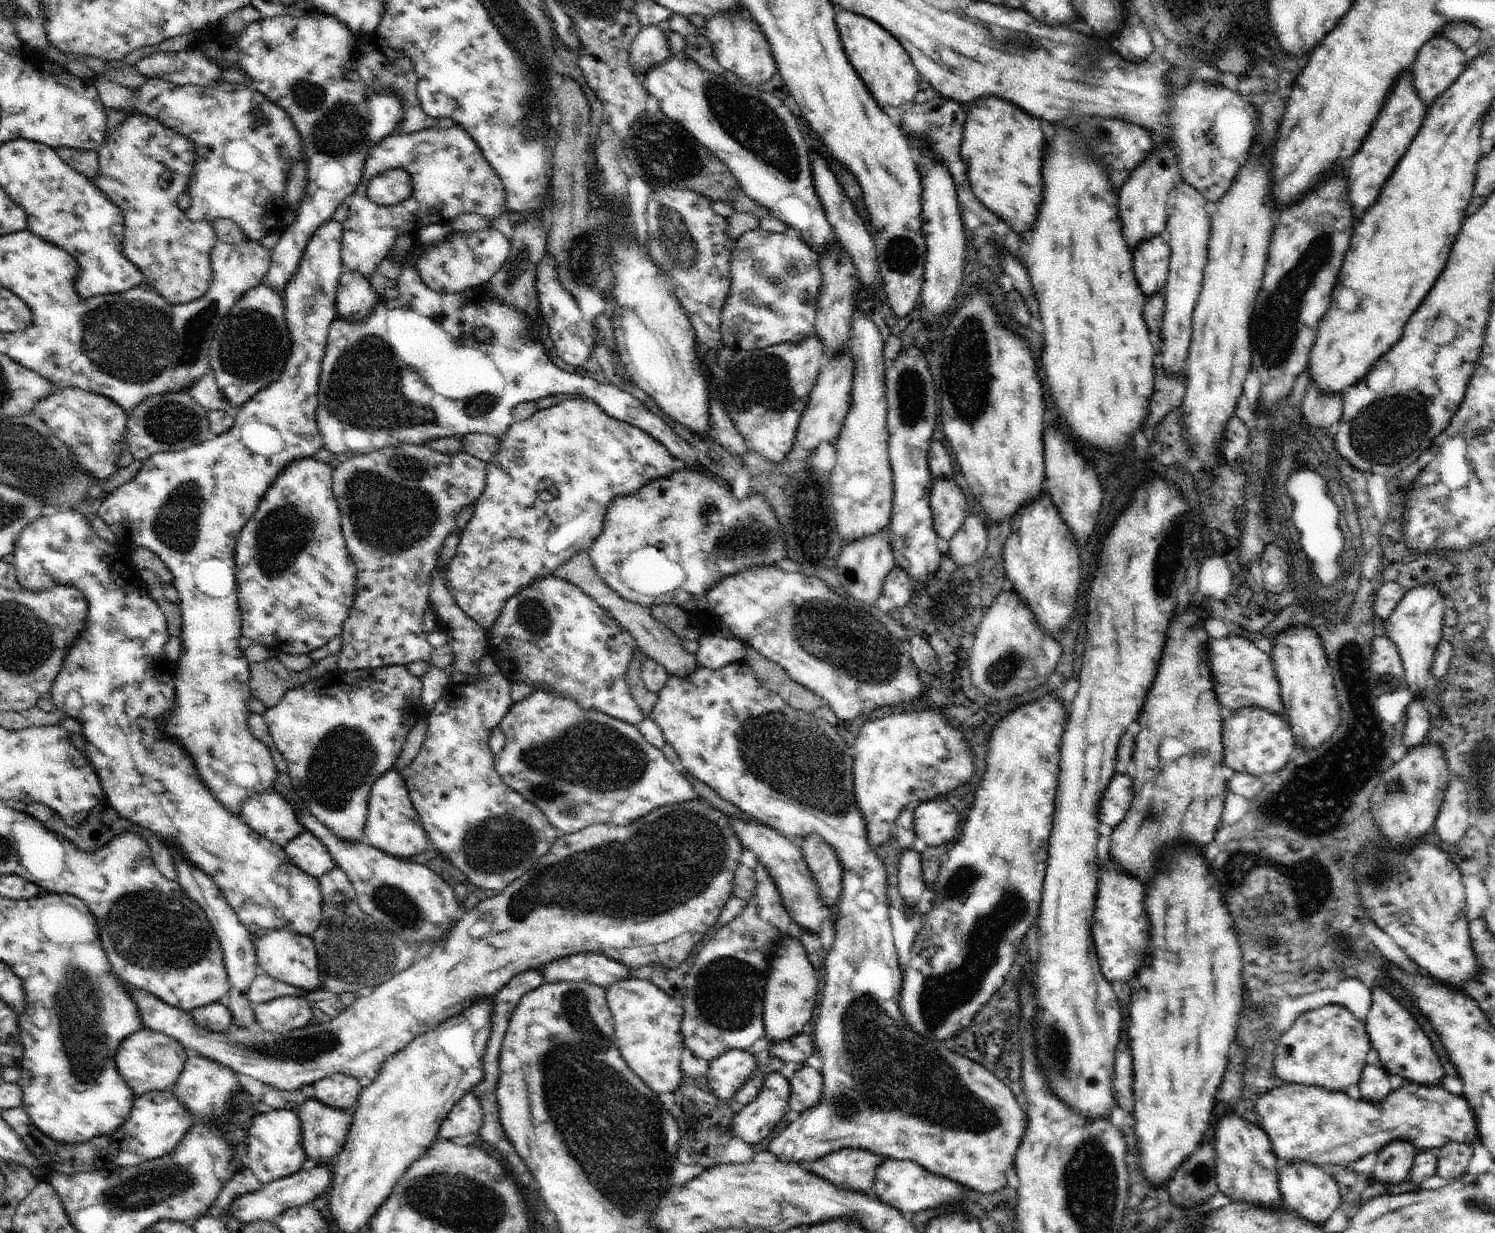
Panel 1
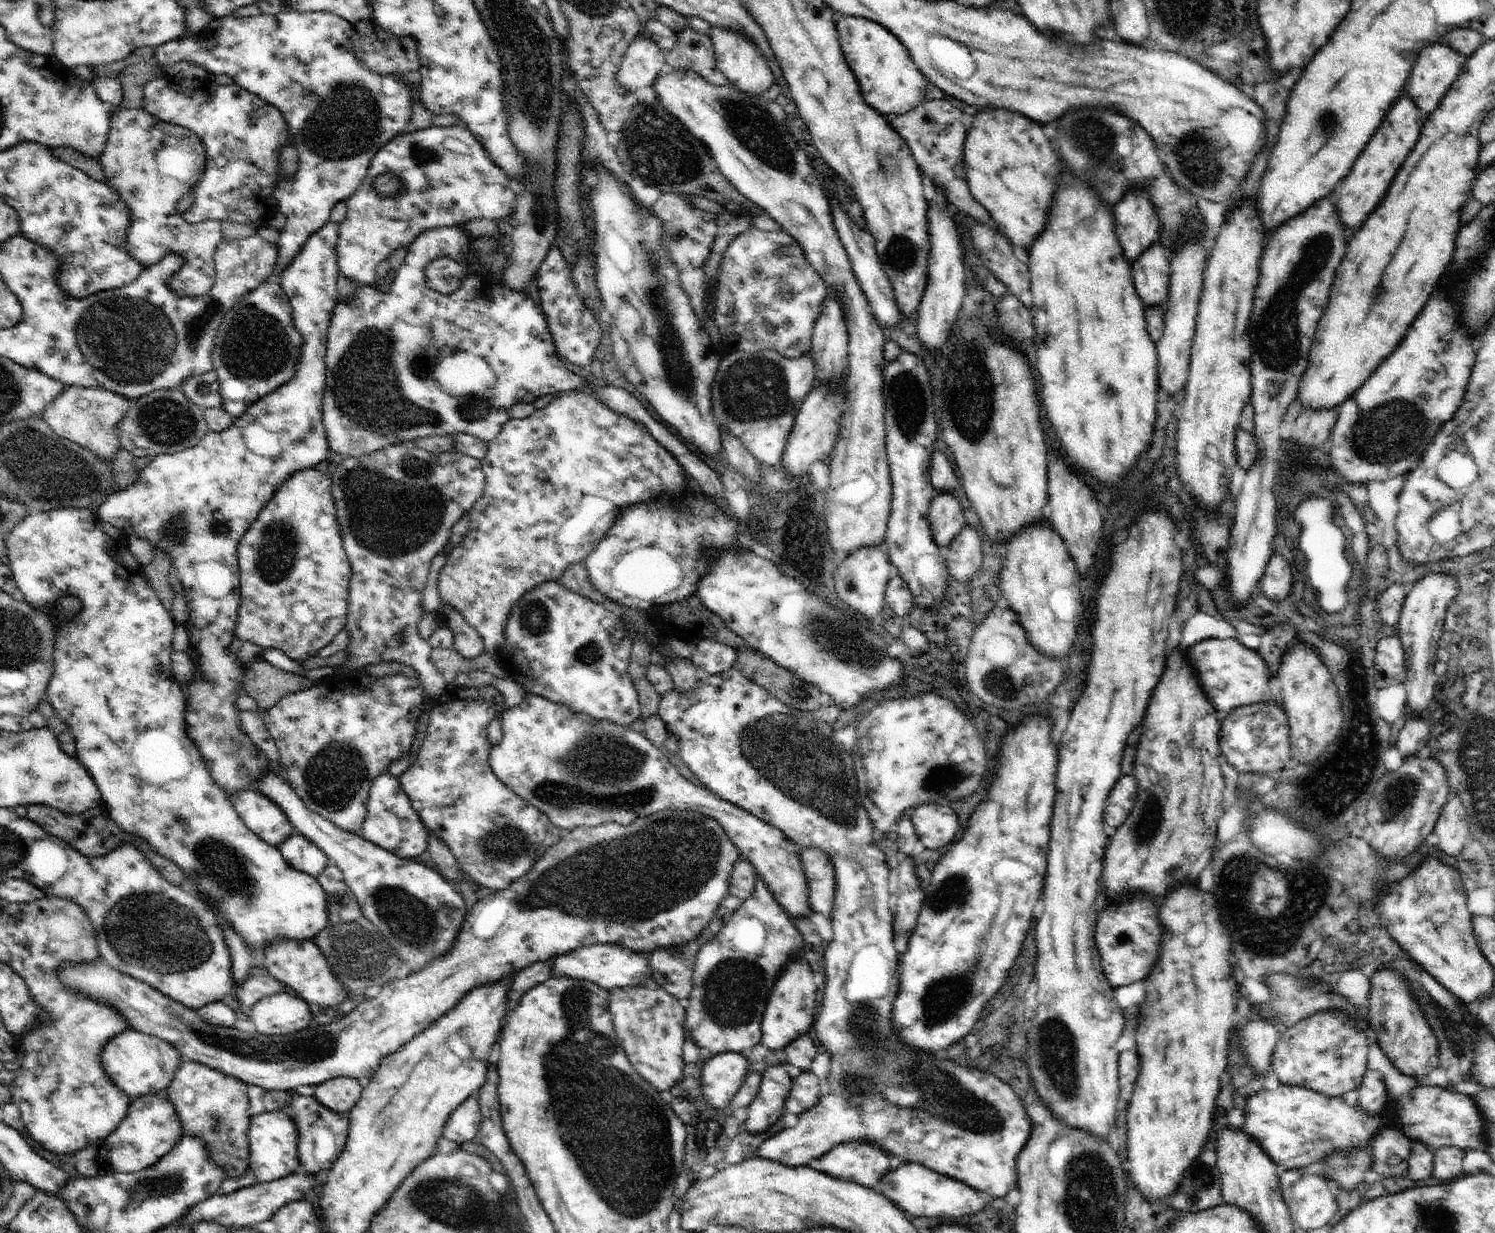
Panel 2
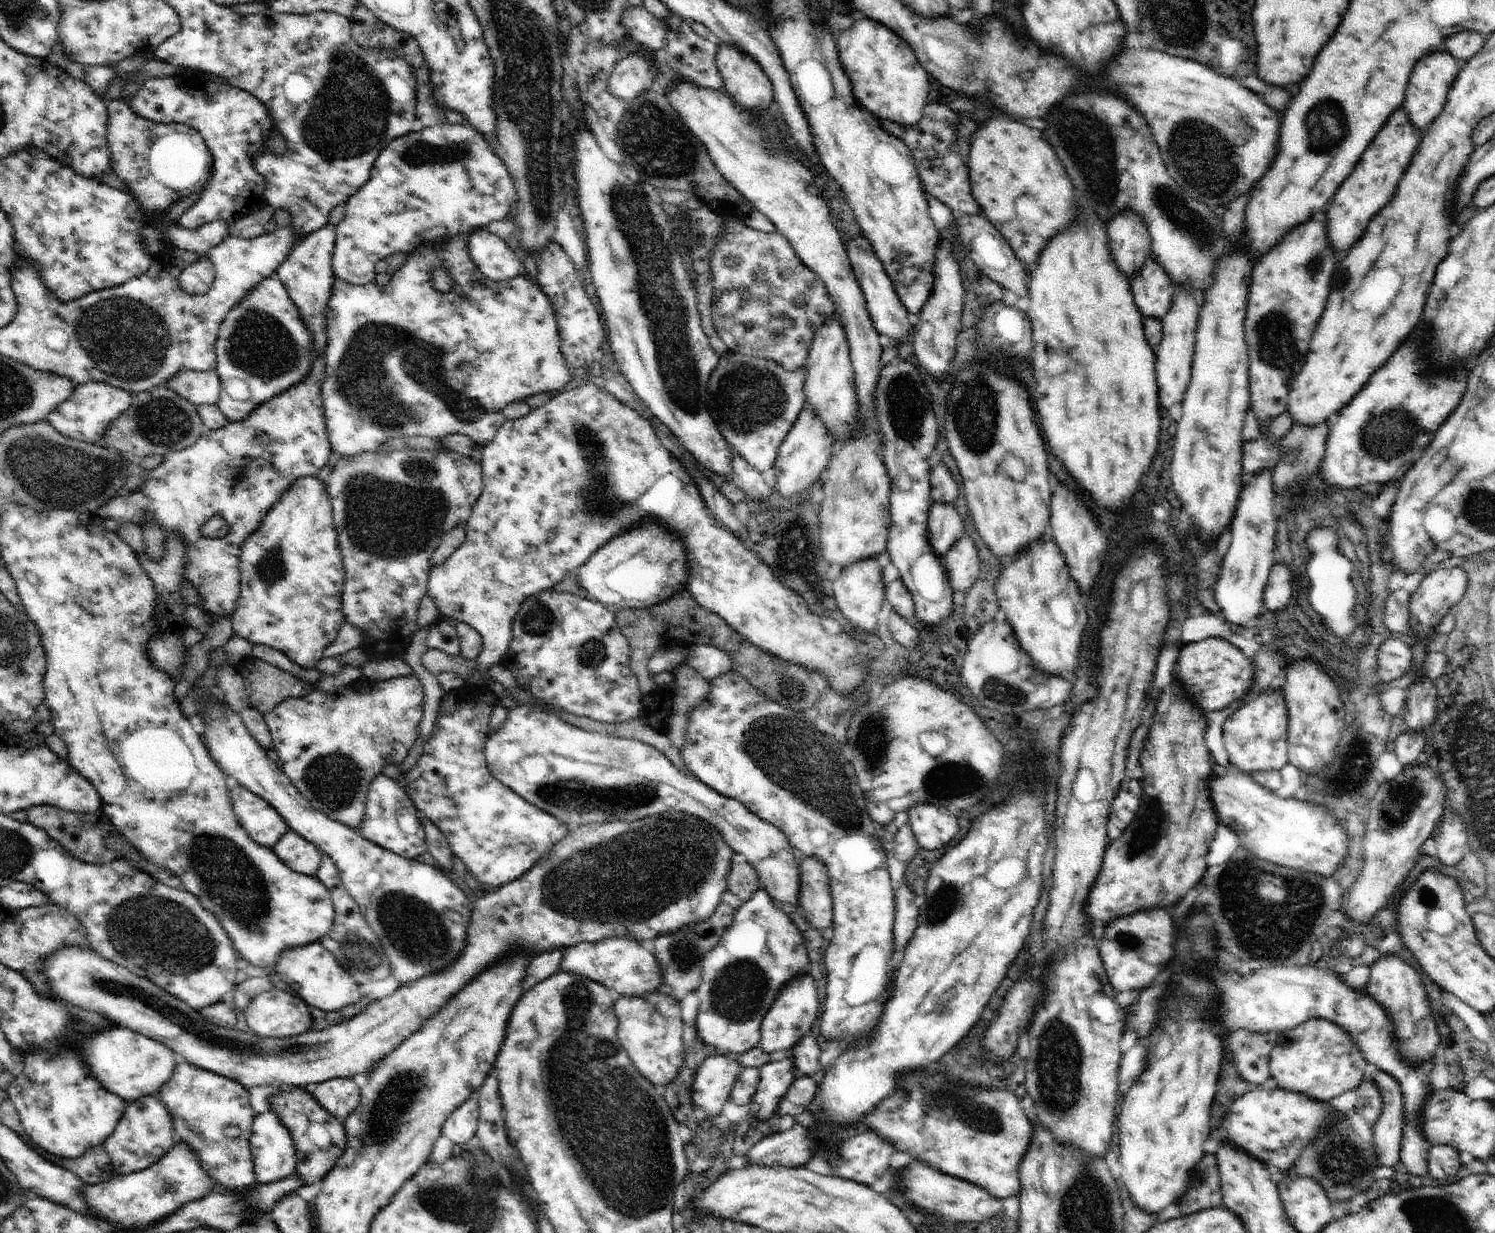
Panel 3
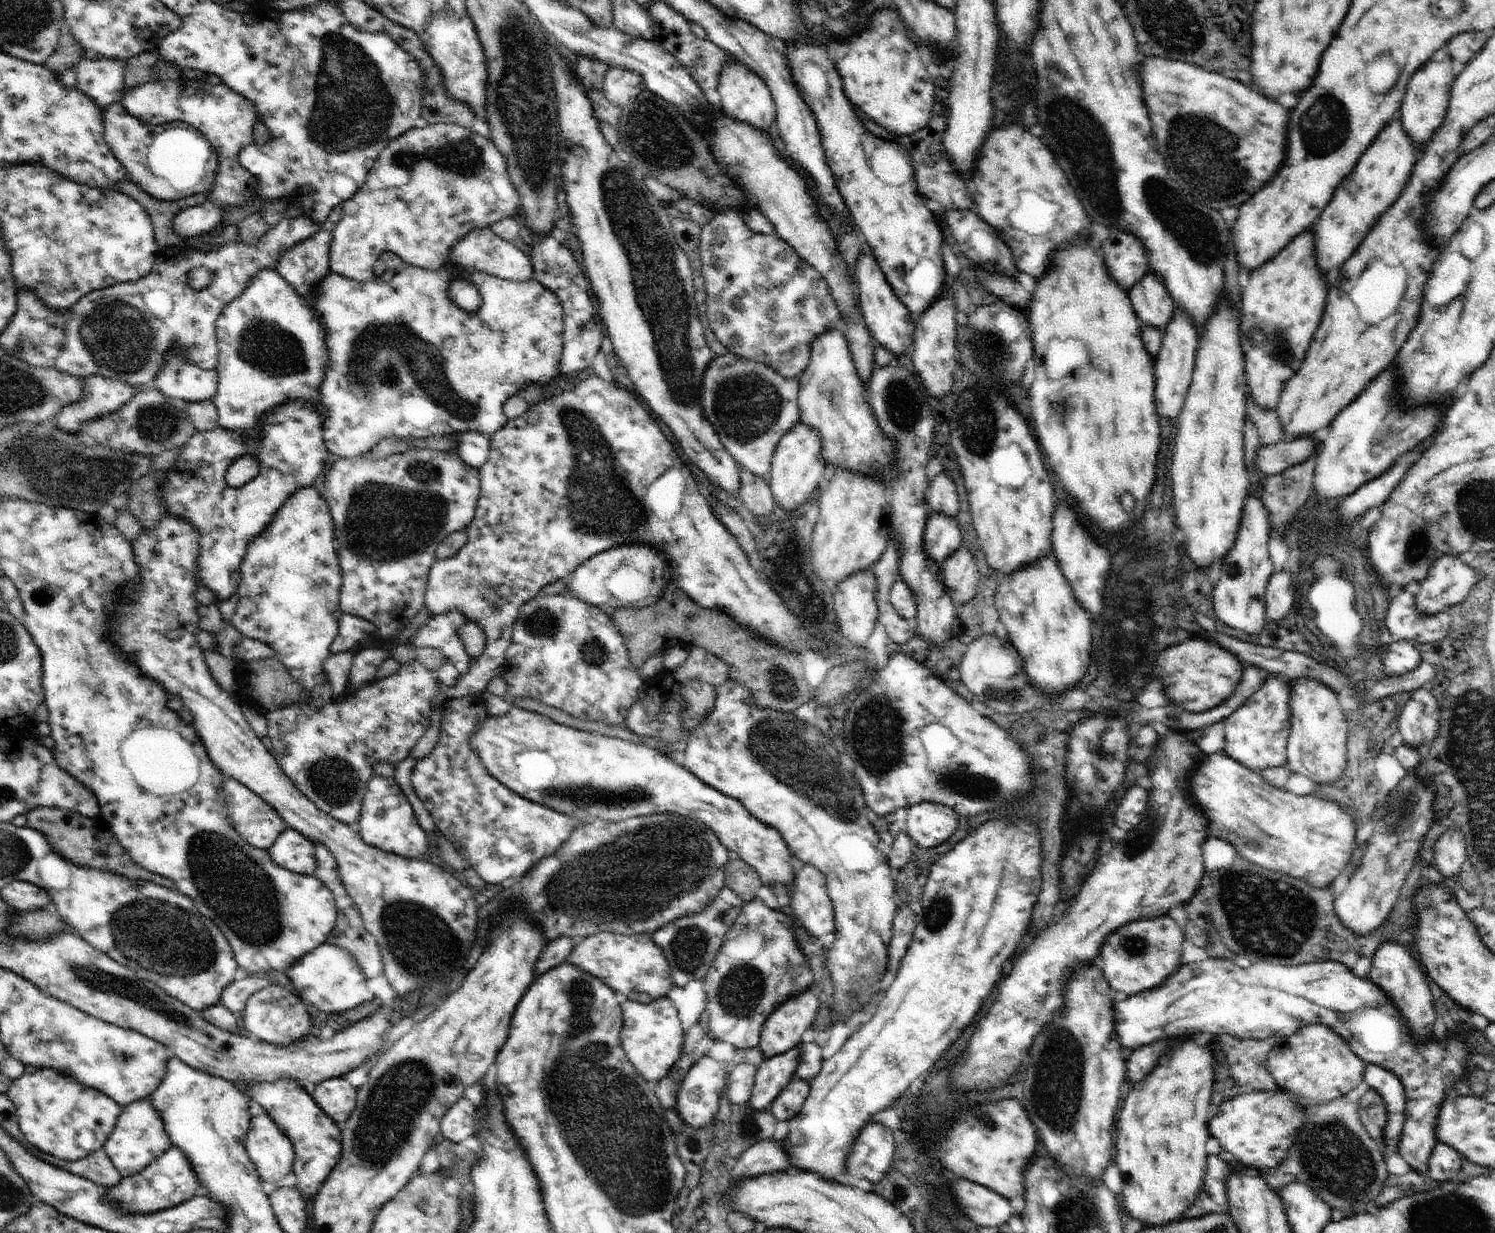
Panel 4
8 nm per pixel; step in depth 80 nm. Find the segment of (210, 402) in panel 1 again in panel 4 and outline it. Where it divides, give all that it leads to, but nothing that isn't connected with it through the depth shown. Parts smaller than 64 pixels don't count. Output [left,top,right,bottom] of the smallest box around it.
[153,347,218,403]

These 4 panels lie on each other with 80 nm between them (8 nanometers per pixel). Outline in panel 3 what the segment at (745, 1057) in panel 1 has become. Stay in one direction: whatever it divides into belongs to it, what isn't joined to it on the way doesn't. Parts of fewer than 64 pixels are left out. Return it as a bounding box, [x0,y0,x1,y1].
[692,1054,743,1114]

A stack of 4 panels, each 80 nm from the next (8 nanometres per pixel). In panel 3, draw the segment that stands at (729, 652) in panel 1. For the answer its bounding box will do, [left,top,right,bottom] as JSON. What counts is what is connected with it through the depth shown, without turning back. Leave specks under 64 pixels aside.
[685,645,733,680]

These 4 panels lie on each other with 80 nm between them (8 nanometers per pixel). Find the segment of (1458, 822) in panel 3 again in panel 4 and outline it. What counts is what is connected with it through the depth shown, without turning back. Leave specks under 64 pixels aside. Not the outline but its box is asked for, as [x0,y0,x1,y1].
[1434,828,1466,878]

